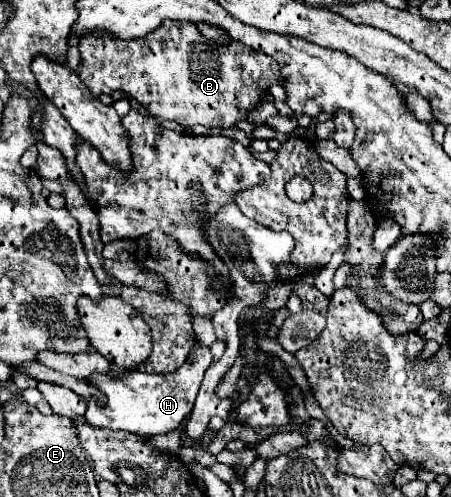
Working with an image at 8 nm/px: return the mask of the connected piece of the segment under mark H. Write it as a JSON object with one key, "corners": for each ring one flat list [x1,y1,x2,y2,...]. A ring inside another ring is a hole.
{"corners":[[195,343,187,361,173,373,151,375,143,371,125,371,119,373,117,379,109,379,109,375,93,375,91,383,97,383,101,391,107,395,105,407,97,407,97,403,87,403,85,419,93,427,105,427,113,431,127,431,141,437,153,437,159,433,183,431,183,421,189,417,193,401,199,391,199,383,203,373,211,365,213,355,207,345]]}

